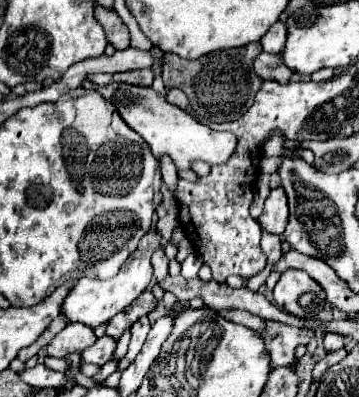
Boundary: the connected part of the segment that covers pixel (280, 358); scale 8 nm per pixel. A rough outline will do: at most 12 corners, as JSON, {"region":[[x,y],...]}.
{"region":[[278,321],[258,331],[270,367],[294,367],[314,331]]}

